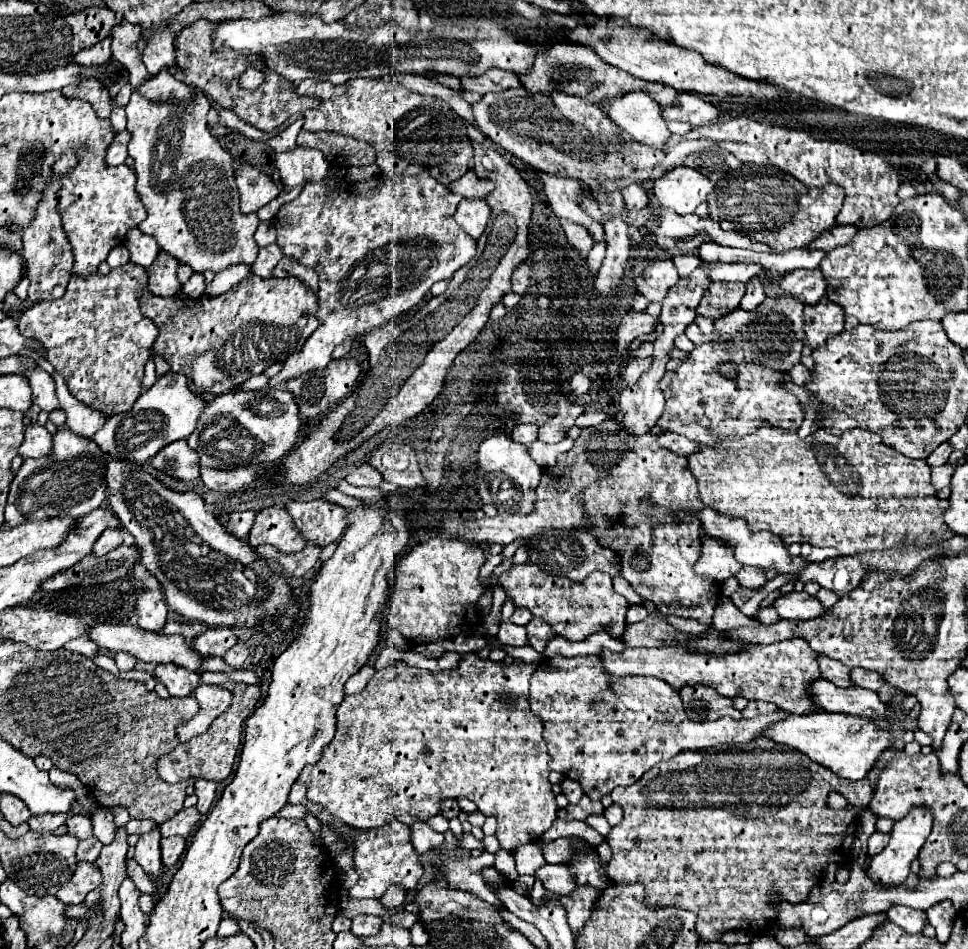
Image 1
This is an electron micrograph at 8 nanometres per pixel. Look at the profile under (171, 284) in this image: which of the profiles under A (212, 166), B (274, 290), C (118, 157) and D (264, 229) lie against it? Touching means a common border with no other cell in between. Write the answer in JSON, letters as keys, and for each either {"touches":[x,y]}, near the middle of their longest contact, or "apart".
{"A":{"touches":[171,255]},"B":{"touches":[160,295]},"C":"apart","D":"apart"}

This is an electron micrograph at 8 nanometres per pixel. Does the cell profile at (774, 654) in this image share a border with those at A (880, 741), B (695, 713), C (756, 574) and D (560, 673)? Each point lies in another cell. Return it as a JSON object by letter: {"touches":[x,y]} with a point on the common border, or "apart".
{"A":{"touches":[802,712]},"B":{"touches":[709,687]},"C":"apart","D":{"touches":[616,675]}}

